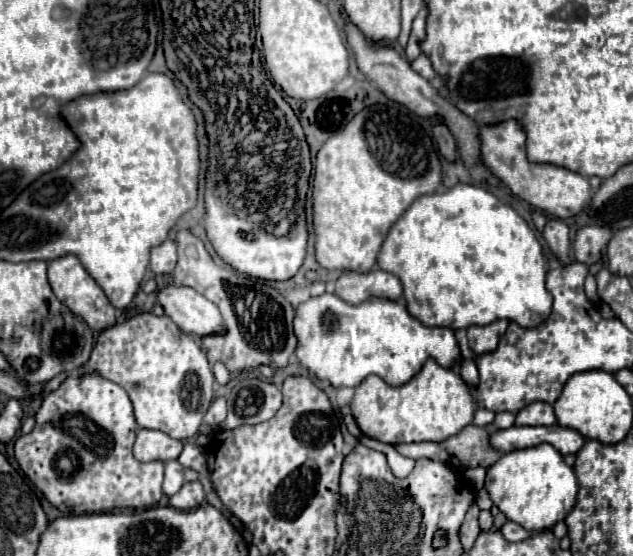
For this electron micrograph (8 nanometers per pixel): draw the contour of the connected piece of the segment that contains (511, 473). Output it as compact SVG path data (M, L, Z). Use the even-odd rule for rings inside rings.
M539 444L535 448L507 452L487 470L485 488L493 504L529 532L543 532L565 520L575 508L579 484L571 466L565 464L563 456L551 444Z

